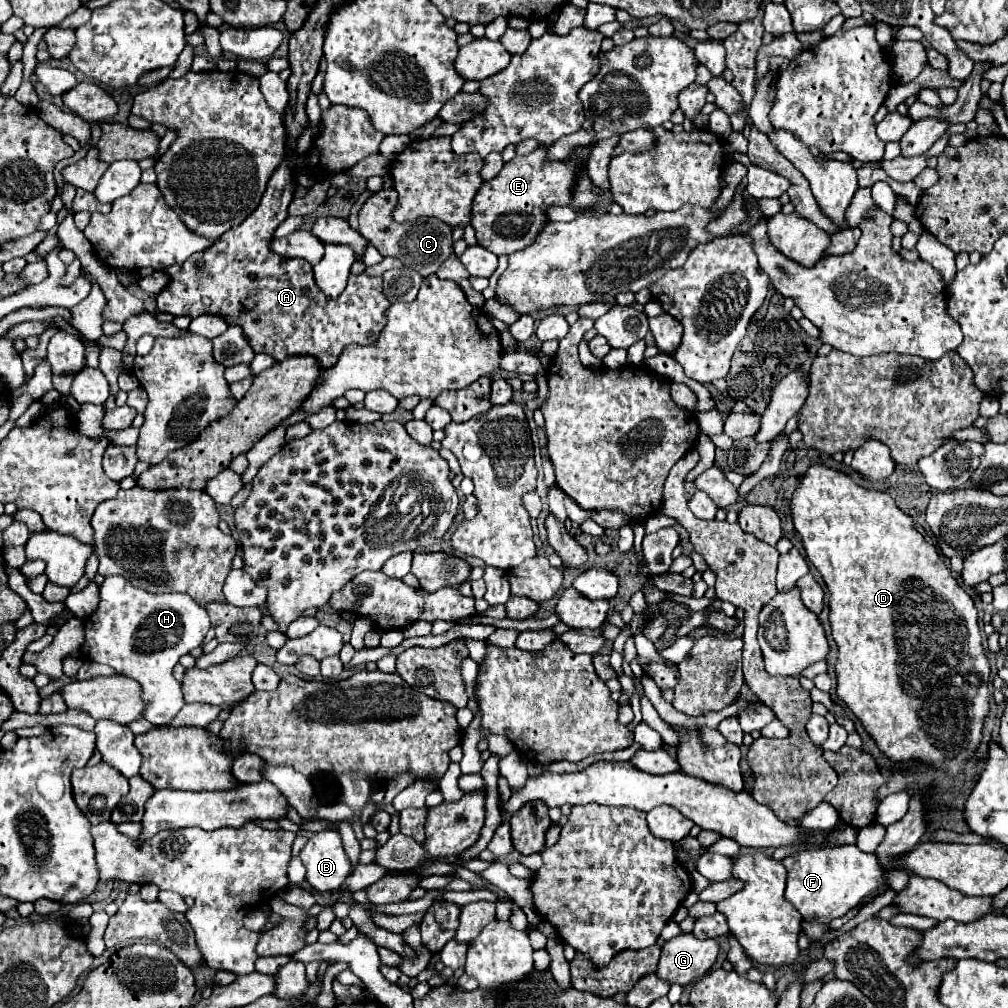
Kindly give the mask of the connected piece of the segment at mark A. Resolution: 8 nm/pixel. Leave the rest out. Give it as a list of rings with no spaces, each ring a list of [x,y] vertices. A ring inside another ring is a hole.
[[[284,160],[284,162],[276,168],[276,172],[272,174],[272,178],[268,180],[268,188],[266,188],[266,192],[264,192],[264,196],[262,196],[262,200],[260,200],[260,206],[258,206],[238,228],[230,228],[230,232],[226,232],[226,234],[220,238],[220,242],[214,242],[210,248],[206,248],[206,250],[202,250],[202,252],[196,252],[196,254],[190,256],[190,260],[186,260],[182,266],[176,266],[176,264],[174,264],[174,266],[166,268],[166,272],[170,274],[170,284],[164,288],[164,292],[160,292],[160,294],[156,296],[156,302],[158,302],[158,310],[160,310],[160,312],[168,312],[168,314],[172,314],[172,316],[190,316],[190,318],[196,318],[196,316],[200,316],[200,314],[220,314],[220,316],[224,316],[230,324],[240,324],[240,326],[242,326],[244,336],[246,336],[246,340],[250,342],[250,346],[254,348],[254,352],[270,354],[274,360],[284,360],[286,356],[298,356],[298,354],[302,354],[302,356],[312,354],[312,356],[316,356],[316,358],[320,360],[320,366],[328,368],[328,366],[332,366],[332,364],[338,360],[340,352],[342,352],[348,344],[354,344],[354,342],[356,342],[356,344],[362,344],[362,346],[364,346],[364,344],[372,344],[372,342],[378,338],[380,330],[384,328],[384,310],[390,306],[390,302],[382,296],[382,278],[370,278],[370,276],[366,276],[366,274],[350,276],[348,286],[346,286],[346,290],[342,292],[342,296],[338,296],[338,300],[326,300],[326,296],[322,296],[322,292],[318,292],[318,288],[316,288],[316,284],[314,284],[314,276],[312,276],[312,266],[306,264],[306,260],[300,258],[287,258],[287,260],[284,260],[283,257],[270,250],[270,242],[272,242],[274,230],[276,230],[278,224],[288,216],[286,210],[288,210],[288,204],[292,202],[294,182],[296,182],[294,170],[290,168],[288,160]]]

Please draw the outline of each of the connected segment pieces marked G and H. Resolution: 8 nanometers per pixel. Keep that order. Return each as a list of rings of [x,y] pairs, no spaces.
[[[680,934],[664,944],[656,974],[668,984],[686,986],[710,970],[716,956],[718,944],[714,940],[700,940],[694,934]]]
[[[110,576],[100,586],[98,610],[84,620],[86,640],[80,652],[92,662],[110,664],[116,672],[138,680],[146,696],[144,718],[154,726],[164,726],[184,706],[184,694],[172,676],[172,668],[180,656],[202,644],[208,630],[206,610],[188,594],[170,592],[156,596],[134,588],[122,576]]]

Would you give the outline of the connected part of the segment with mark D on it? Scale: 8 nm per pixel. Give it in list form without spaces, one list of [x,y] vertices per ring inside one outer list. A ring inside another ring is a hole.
[[[812,464],[806,474],[798,476],[798,486],[796,492],[790,498],[790,508],[792,508],[792,520],[796,532],[802,536],[802,544],[806,550],[808,560],[818,568],[822,574],[822,580],[830,592],[828,608],[830,608],[830,626],[832,626],[832,638],[838,646],[838,664],[836,664],[836,676],[838,676],[838,686],[836,694],[838,698],[846,704],[848,710],[864,724],[866,732],[876,740],[878,748],[888,754],[894,762],[918,758],[924,762],[932,764],[946,764],[946,770],[954,776],[958,774],[962,762],[966,758],[974,758],[978,744],[982,740],[982,726],[984,726],[984,716],[988,714],[988,700],[990,700],[990,664],[986,658],[986,652],[980,644],[980,628],[978,628],[978,612],[968,596],[968,592],[958,584],[958,580],[952,576],[950,568],[938,554],[937,548],[930,542],[926,531],[916,524],[914,516],[902,512],[892,496],[888,492],[880,490],[868,490],[858,486],[852,476],[830,468],[826,464]]]

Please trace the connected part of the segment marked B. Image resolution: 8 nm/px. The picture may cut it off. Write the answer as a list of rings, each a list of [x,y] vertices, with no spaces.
[[[330,830],[312,834],[300,852],[300,860],[306,868],[308,884],[318,892],[338,890],[352,872],[340,834]]]

